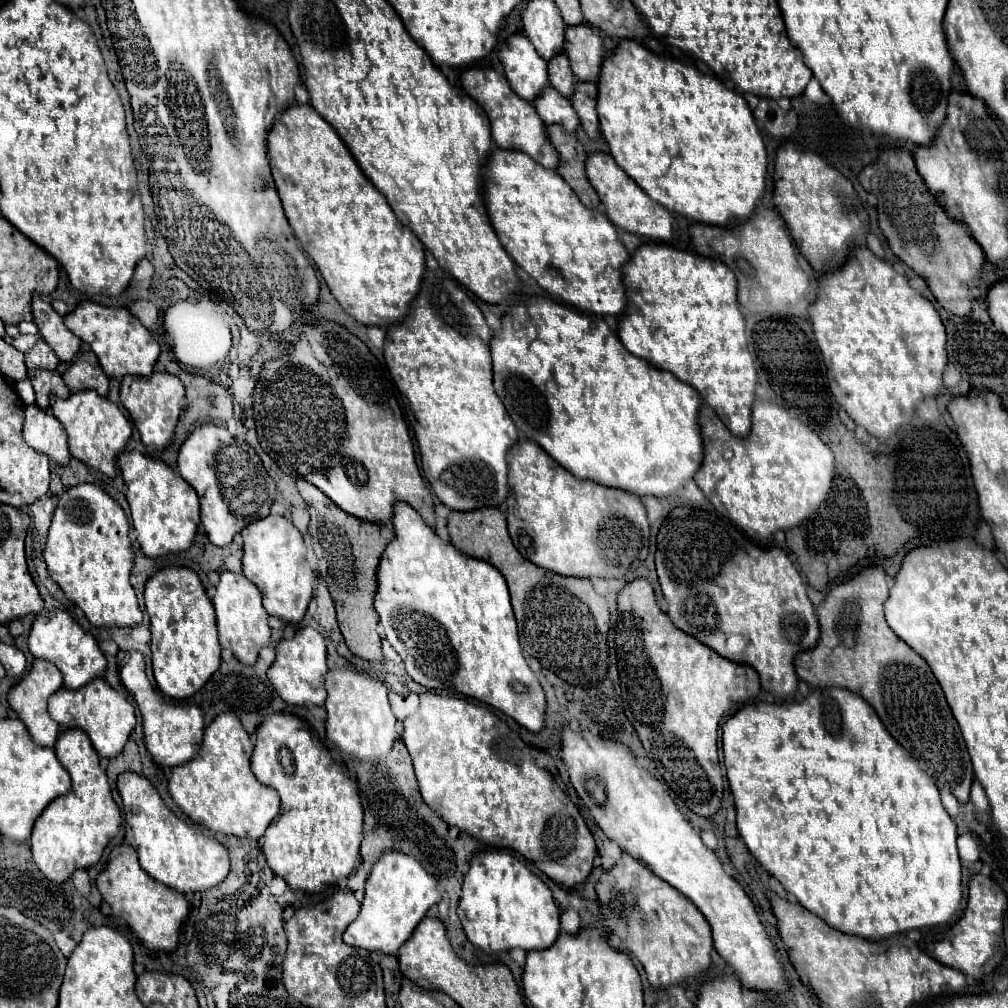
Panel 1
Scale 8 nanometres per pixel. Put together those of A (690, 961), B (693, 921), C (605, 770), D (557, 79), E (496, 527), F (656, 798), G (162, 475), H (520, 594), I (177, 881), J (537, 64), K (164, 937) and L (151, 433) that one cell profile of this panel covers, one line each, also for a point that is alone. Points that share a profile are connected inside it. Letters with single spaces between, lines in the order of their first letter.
A B
C F
D
E H
G
I
J
K
L

